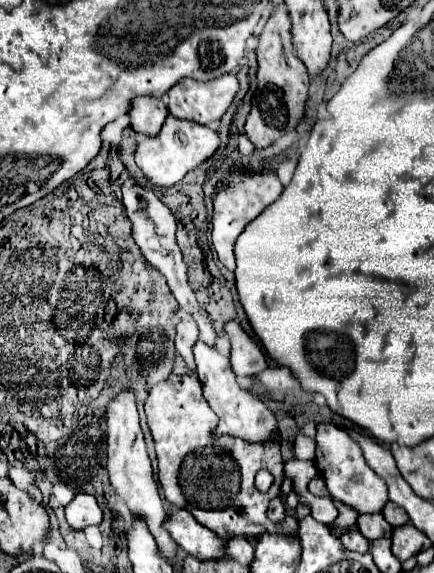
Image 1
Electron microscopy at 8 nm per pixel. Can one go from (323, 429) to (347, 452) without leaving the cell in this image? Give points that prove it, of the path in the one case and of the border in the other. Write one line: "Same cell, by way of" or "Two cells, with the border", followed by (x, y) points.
Same cell, by way of (331, 441)

